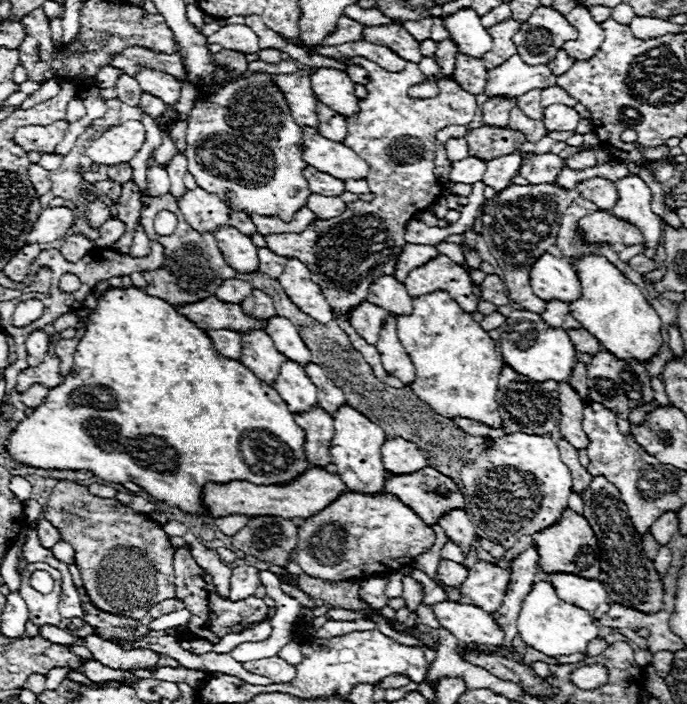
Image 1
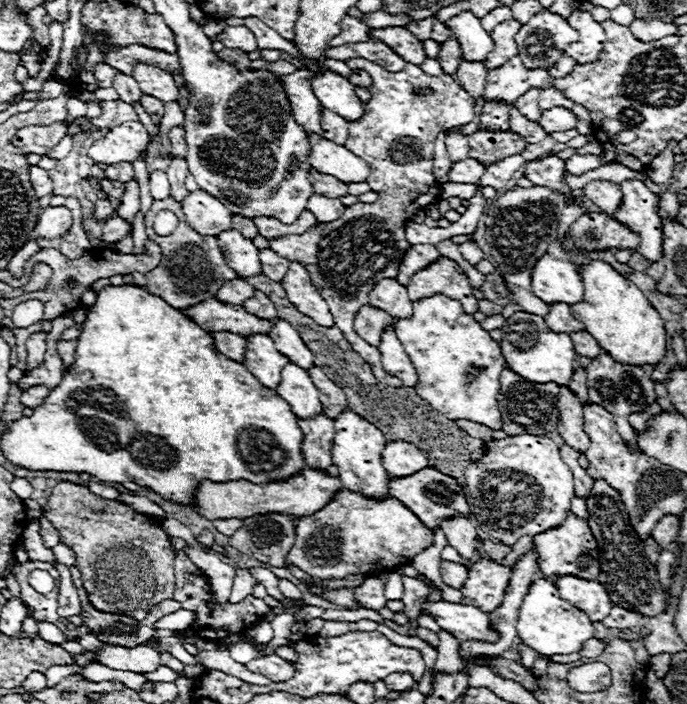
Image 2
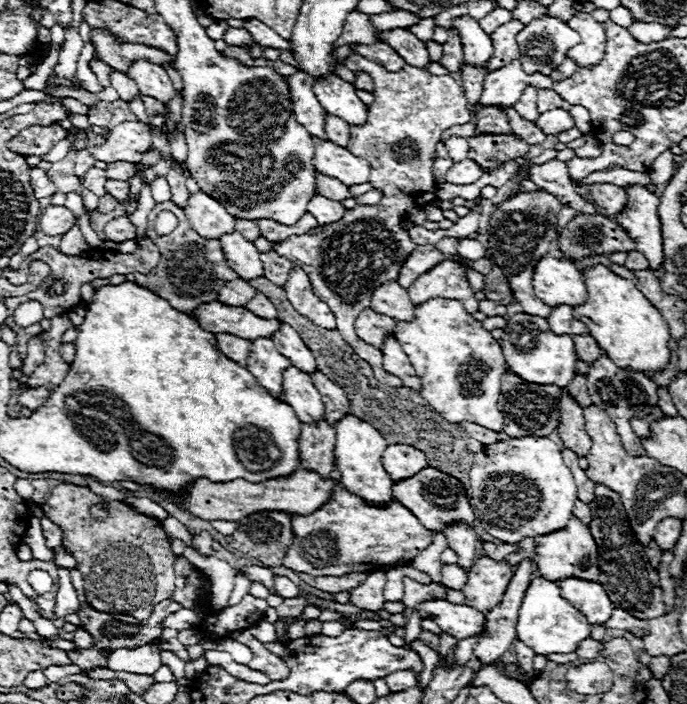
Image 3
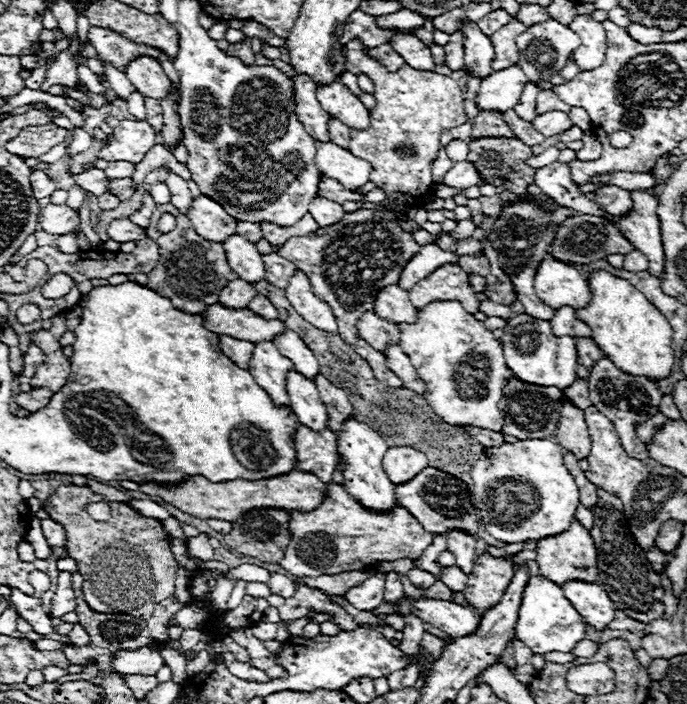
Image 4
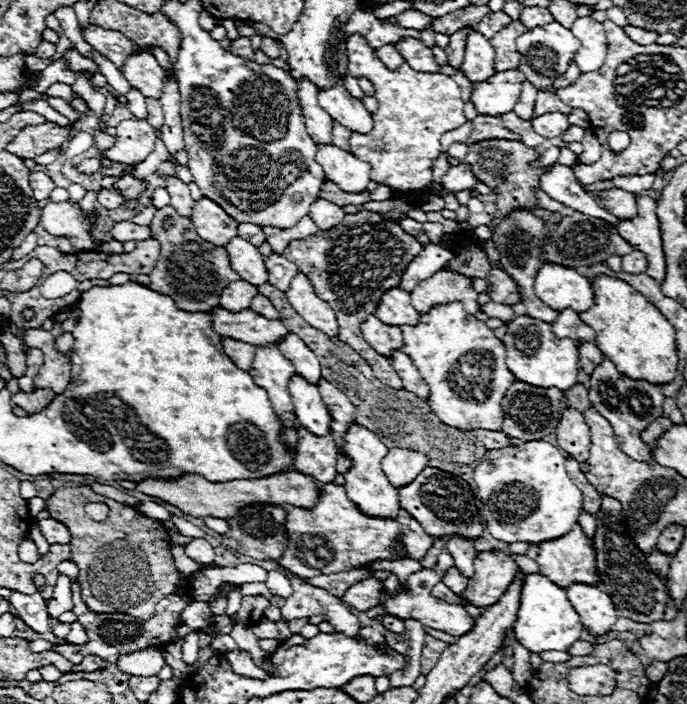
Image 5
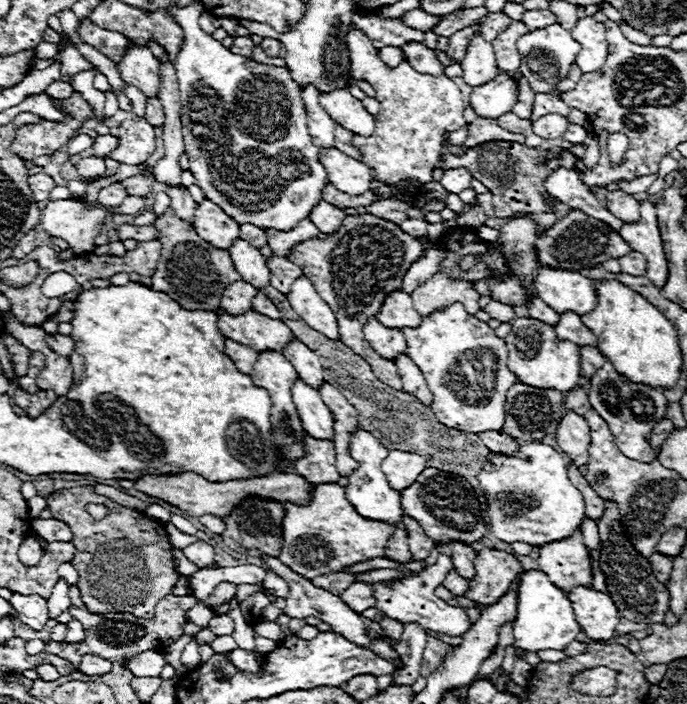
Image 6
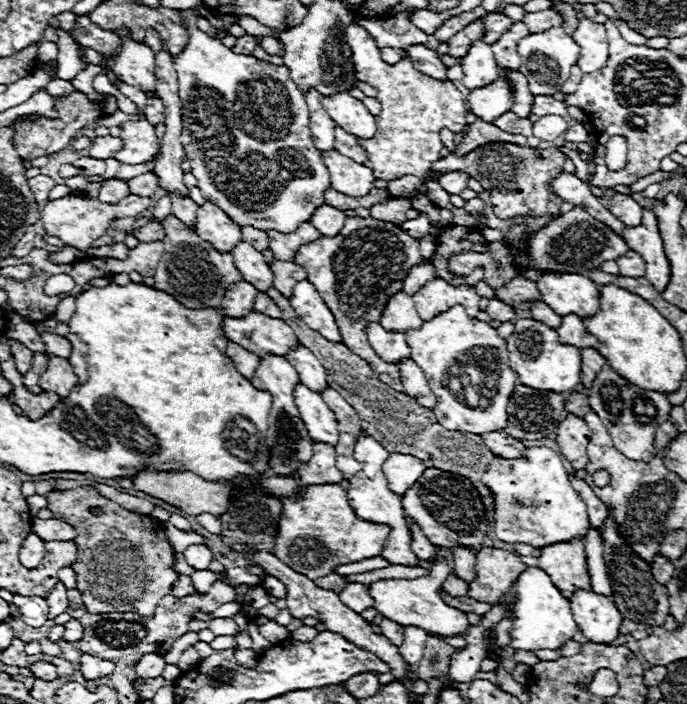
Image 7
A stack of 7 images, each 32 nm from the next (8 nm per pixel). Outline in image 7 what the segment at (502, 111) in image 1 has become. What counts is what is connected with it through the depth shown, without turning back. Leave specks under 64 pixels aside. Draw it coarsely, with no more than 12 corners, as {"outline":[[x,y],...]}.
{"outline":[[476,118],[456,156],[486,142],[518,142],[528,146],[524,136],[504,132],[494,122]]}

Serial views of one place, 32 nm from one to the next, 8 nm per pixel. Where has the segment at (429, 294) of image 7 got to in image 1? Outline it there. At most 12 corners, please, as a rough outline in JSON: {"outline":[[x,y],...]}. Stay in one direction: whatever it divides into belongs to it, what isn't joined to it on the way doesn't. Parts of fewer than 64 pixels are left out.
{"outline":[[444,254],[406,278],[412,298],[446,290],[466,312],[480,302],[468,272]]}

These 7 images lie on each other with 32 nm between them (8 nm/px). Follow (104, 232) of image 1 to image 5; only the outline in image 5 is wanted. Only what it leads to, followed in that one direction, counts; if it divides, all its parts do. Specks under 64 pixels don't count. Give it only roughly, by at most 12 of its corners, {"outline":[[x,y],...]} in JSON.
{"outline":[[116,222],[110,234],[118,242],[150,238],[148,226]]}

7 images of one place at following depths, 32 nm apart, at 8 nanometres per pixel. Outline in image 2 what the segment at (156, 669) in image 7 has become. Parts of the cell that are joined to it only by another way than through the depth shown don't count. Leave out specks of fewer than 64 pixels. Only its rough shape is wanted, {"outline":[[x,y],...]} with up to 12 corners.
{"outline":[[94,634],[76,638],[114,670],[154,672],[160,652],[150,646],[122,648]]}

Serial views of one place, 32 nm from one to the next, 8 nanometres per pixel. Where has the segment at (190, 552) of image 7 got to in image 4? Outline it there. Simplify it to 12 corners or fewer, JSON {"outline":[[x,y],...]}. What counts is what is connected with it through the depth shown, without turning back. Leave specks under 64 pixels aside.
{"outline":[[202,533],[187,543],[196,558],[214,558],[210,536]]}

